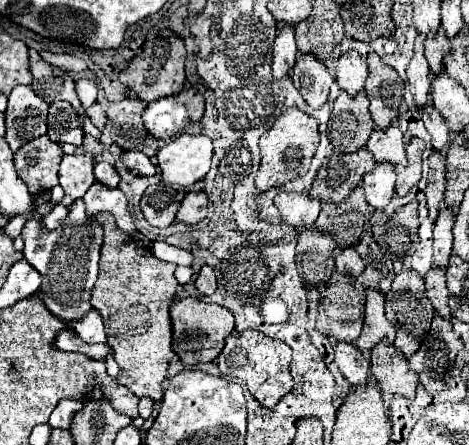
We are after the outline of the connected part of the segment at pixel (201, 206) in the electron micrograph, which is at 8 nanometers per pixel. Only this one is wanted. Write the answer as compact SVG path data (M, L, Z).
M204 191L188 193L184 197L184 201L180 203L176 219L180 223L194 225L194 223L200 223L204 217L206 217L206 197L204 197Z

